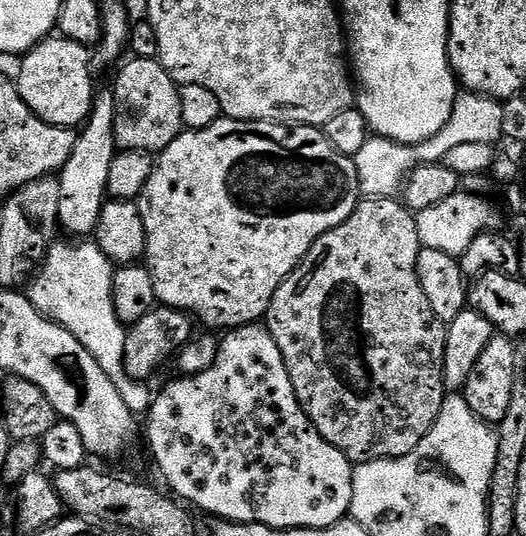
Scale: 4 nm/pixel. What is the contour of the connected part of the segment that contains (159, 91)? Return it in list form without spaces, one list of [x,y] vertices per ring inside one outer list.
[[[152,59],[133,60],[123,65],[117,76],[117,85],[112,85],[115,102],[113,133],[118,149],[159,154],[183,131],[183,110],[179,106],[181,89],[160,59]]]

